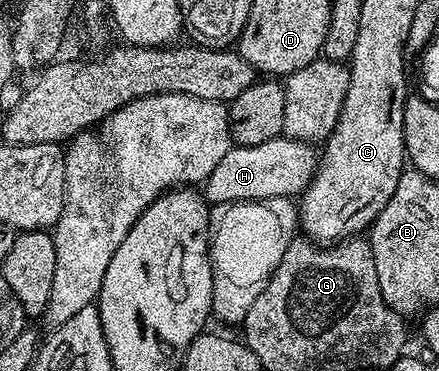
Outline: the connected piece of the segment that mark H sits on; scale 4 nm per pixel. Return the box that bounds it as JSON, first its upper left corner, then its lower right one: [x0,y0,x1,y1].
[201,135,319,205]

